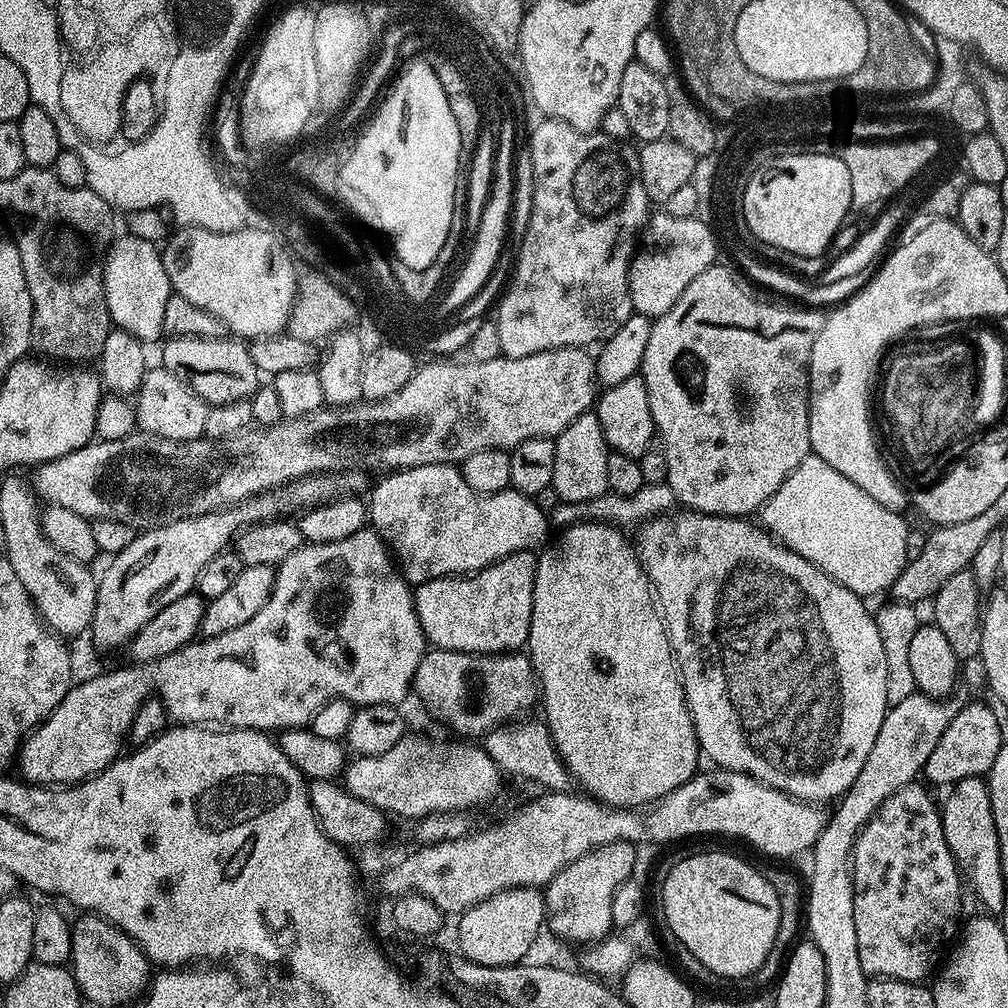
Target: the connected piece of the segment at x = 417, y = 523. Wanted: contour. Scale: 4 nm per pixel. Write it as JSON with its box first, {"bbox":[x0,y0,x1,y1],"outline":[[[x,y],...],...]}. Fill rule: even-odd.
{"bbox":[367,464,549,585],"outline":[[[450,464],[414,466],[392,470],[381,476],[384,477],[377,482],[372,500],[367,501],[370,524],[389,549],[394,550],[398,567],[409,585],[424,584],[427,580],[437,580],[443,576],[480,572],[515,552],[539,549],[549,539],[549,517],[536,505],[533,497],[524,496],[511,486],[503,492],[483,496],[470,490],[459,467]]]}

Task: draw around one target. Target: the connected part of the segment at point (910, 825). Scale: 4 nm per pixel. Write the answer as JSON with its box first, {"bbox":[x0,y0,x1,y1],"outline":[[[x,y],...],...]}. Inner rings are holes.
{"bbox":[852,782,962,984],"outline":[[[913,782],[906,786],[902,786],[902,790],[890,794],[890,798],[886,798],[886,802],[882,802],[882,806],[868,819],[866,826],[858,834],[858,838],[852,847],[854,934],[858,934],[858,958],[862,961],[862,970],[864,971],[864,975],[869,978],[905,980],[911,984],[927,981],[927,976],[930,975],[929,977],[931,977],[933,973],[941,967],[942,961],[945,959],[950,945],[957,939],[958,933],[962,928],[962,920],[960,924],[960,884],[962,888],[960,869],[957,868],[956,859],[953,858],[950,846],[946,842],[944,818],[941,809],[938,807],[938,804],[935,804],[935,802],[932,801],[932,796],[927,790],[929,791],[923,783]]]}

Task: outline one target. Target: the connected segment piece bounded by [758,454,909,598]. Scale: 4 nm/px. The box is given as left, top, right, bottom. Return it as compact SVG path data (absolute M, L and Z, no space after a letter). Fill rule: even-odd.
M809 454L792 471L790 478L782 482L780 489L764 503L758 513L759 523L781 544L793 548L799 556L830 574L830 578L834 578L861 598L869 598L875 592L887 593L908 563L906 538L909 525L904 524L904 518L899 512L891 512L886 510L886 506L878 506L878 502L874 502L874 498L870 498L866 490L858 490L858 486L854 486L850 478L838 474L834 466L822 462L822 458L815 454Z

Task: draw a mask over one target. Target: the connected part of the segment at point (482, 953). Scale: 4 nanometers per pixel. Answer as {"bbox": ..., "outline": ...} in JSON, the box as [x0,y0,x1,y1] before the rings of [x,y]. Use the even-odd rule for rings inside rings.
{"bbox":[456,888,545,968],"outline":[[[511,888],[502,890],[490,898],[459,913],[456,924],[456,944],[463,959],[490,966],[505,968],[507,964],[519,964],[536,944],[536,935],[545,927],[544,894],[538,888]]]}

